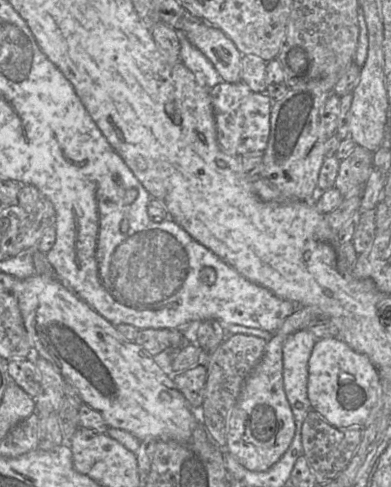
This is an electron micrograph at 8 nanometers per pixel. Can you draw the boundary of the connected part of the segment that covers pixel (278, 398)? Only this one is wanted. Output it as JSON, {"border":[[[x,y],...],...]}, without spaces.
{"border":[[[274,334],[260,362],[253,369],[228,419],[228,451],[247,470],[267,471],[289,448],[295,435],[295,419],[283,384],[283,342],[287,336]]]}

